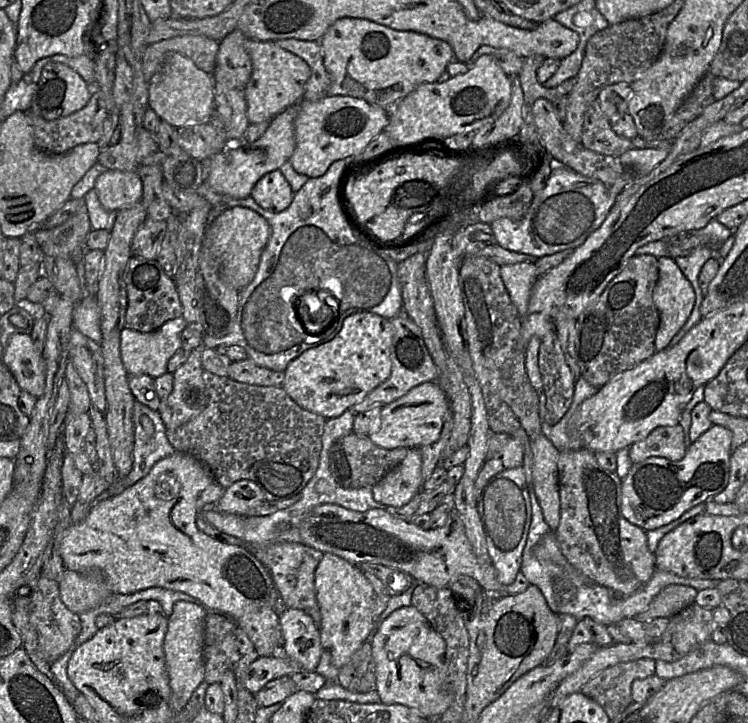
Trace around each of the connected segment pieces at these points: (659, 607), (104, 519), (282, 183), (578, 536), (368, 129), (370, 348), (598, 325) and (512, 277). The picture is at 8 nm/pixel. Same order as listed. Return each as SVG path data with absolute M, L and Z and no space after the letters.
M669 585L656 595L646 611L633 618L643 622L656 618L671 618L692 605L697 593L698 591L690 586Z
M175 451L170 456L159 460L144 478L136 482L133 486L127 488L119 495L94 504L88 516L81 523L70 525L67 528L61 543L61 556L65 568L80 573L90 571L98 571L102 573L110 585L112 594L132 594L152 587L183 592L196 598L203 607L211 612L220 612L235 622L246 614L258 612L261 608L272 607L277 609L280 596L271 574L256 558L251 550L246 546L224 544L198 530L196 525L196 518L199 513L198 497L200 493L213 482L213 477L205 465L191 454Z
M278 169L265 174L258 180L250 197L263 209L279 213L290 206L294 195L290 184Z
M585 447L575 450L567 449L559 453L558 485L560 494L561 518L559 525L555 530L555 534L559 542L561 551L566 557L566 559L569 561L569 563L574 566L578 571L580 571L583 575L588 577L593 583L611 589L615 597L626 598L636 592L638 589L640 589L643 585L645 585L651 578L655 570L655 555L654 552L651 552L648 548L646 531L630 523L622 514L622 480L617 476L616 472L611 472L601 467L597 462L595 453Z
M325 96L317 101L301 101L295 119L296 148L289 162L294 170L309 178L320 177L337 160L358 156L389 123L389 110L351 96Z
M363 311L349 315L343 322L339 320L318 346L306 350L289 363L282 383L282 388L300 407L326 419L337 418L361 402L368 393L389 378L392 367L390 354L394 327L389 319Z
M634 255L599 298L576 319L574 359L581 376L591 385L601 388L616 375L656 352L654 341L660 315L654 304L653 290L658 278L658 259L655 256Z
M521 262L501 266L500 275L512 303L520 317L524 317L533 285L540 277L534 263Z

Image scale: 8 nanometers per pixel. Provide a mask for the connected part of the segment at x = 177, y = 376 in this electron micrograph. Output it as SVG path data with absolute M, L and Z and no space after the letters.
M201 349L191 351L189 358L174 372L173 389L170 395L160 401L158 409L167 429L174 429L201 413L208 404L206 386L202 377Z

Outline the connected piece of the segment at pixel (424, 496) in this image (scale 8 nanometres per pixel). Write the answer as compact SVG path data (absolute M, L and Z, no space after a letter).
M444 482L434 490L421 490L408 504L402 507L387 506L385 511L397 519L412 523L416 517L434 511L441 499L448 494L454 494L455 489L456 485Z

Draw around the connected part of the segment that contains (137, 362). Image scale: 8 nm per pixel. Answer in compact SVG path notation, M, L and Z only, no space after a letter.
M180 316L151 332L124 327L121 332L121 357L129 375L148 374L153 378L167 372L167 363L181 348L181 333L187 327Z

